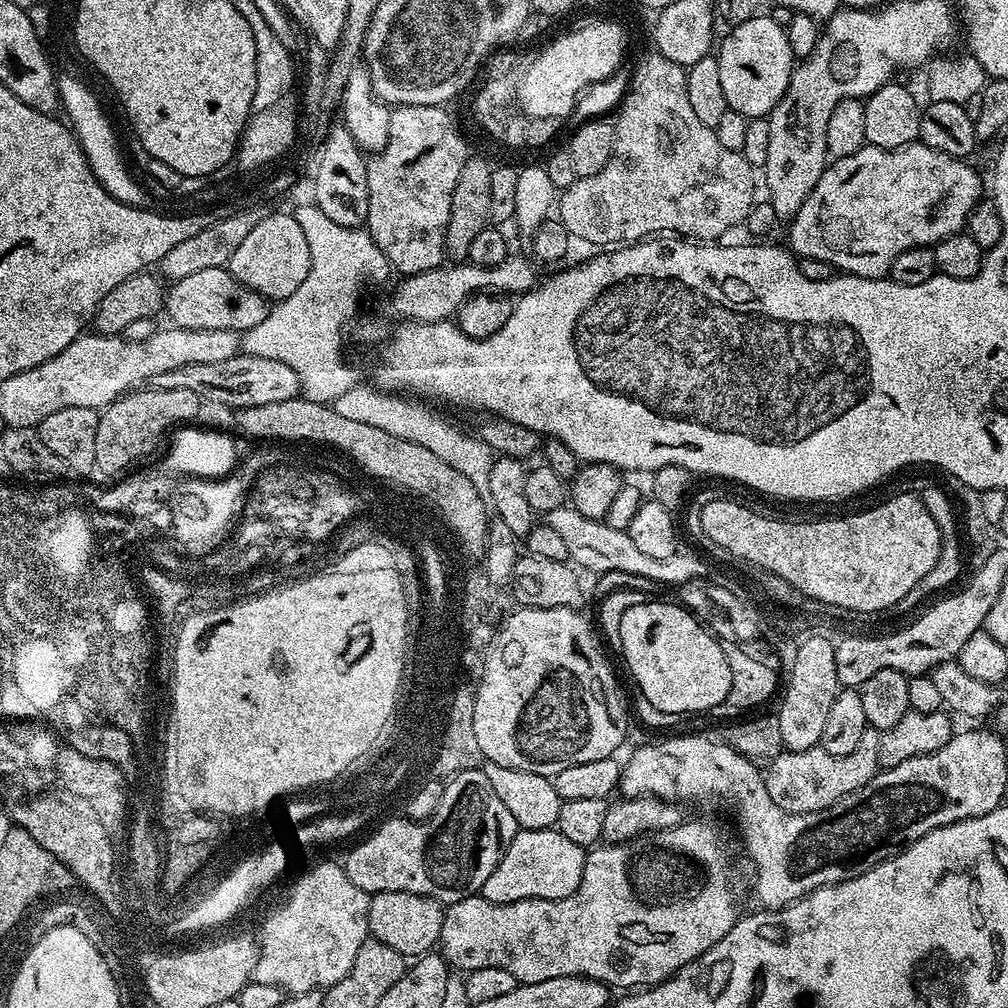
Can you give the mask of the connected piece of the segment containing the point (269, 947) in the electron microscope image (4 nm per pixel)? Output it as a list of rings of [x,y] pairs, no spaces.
[[[324,860],[304,872],[288,897],[268,916],[264,933],[258,936],[254,980],[257,984],[279,986],[295,994],[315,988],[327,990],[347,974],[360,947],[370,936],[369,893],[363,892],[345,874],[343,867]]]

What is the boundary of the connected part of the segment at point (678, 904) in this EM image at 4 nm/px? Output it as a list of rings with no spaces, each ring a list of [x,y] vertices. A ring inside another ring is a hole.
[[[681,822],[673,828],[660,828],[656,832],[650,832],[647,836],[640,836],[636,840],[627,840],[624,844],[605,844],[593,847],[584,858],[584,873],[582,882],[574,895],[561,900],[519,900],[509,904],[495,904],[477,894],[468,896],[465,900],[459,900],[447,905],[444,910],[442,922],[442,934],[438,945],[444,959],[453,969],[463,970],[465,973],[474,970],[482,970],[486,966],[498,966],[498,970],[507,970],[514,974],[517,982],[533,984],[534,982],[546,982],[546,978],[562,978],[563,976],[585,976],[591,980],[600,980],[613,989],[636,990],[641,986],[660,984],[682,970],[690,962],[697,960],[702,954],[710,950],[736,925],[738,911],[736,912],[736,892],[732,889],[732,868],[728,865],[728,856],[720,849],[720,836],[708,824],[688,824]]]

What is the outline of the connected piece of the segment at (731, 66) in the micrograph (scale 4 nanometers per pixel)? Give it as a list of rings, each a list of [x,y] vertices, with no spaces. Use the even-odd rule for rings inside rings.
[[[757,14],[742,22],[742,26],[733,28],[721,40],[724,41],[721,44],[719,41],[715,57],[718,62],[718,78],[722,82],[722,91],[726,93],[729,109],[749,118],[767,117],[782,98],[782,94],[786,94],[792,77],[794,57],[786,28],[774,22],[768,14]]]

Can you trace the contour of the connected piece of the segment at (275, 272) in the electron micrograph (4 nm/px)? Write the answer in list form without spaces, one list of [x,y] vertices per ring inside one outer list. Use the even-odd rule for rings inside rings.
[[[268,212],[239,243],[226,267],[234,278],[238,278],[238,282],[267,296],[269,301],[285,300],[298,290],[298,286],[302,286],[302,282],[306,282],[306,274],[310,274],[310,242],[306,242],[295,215]]]

